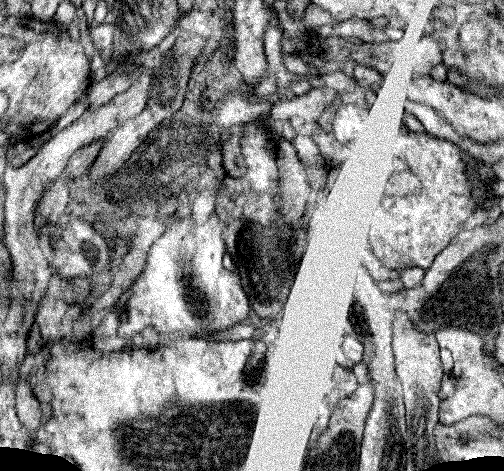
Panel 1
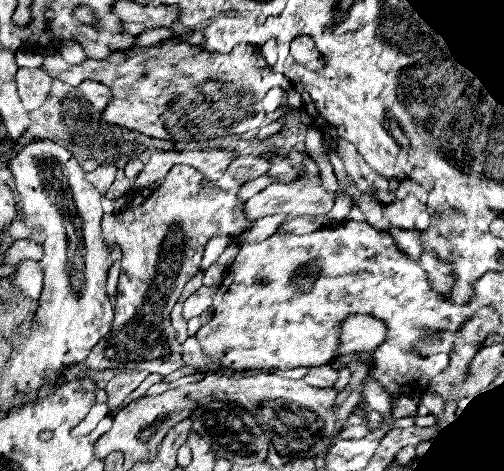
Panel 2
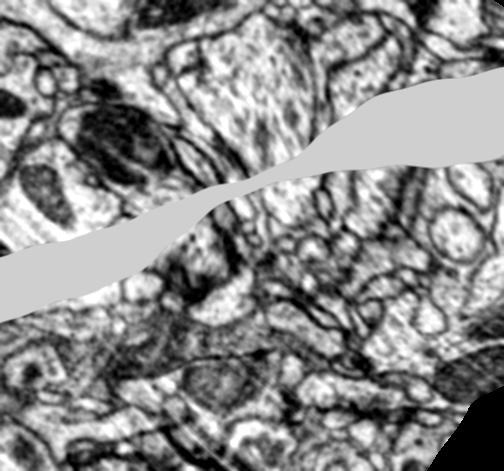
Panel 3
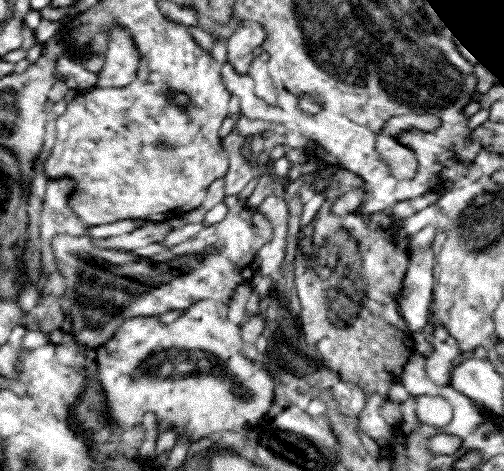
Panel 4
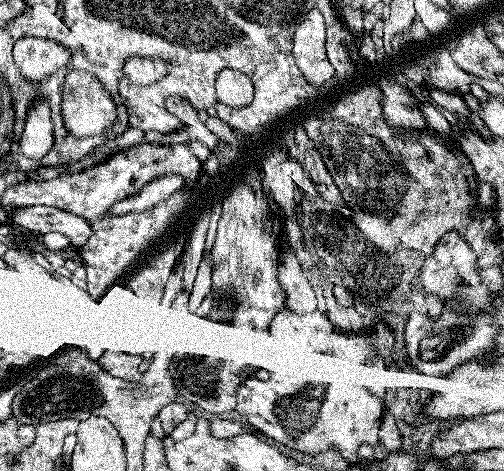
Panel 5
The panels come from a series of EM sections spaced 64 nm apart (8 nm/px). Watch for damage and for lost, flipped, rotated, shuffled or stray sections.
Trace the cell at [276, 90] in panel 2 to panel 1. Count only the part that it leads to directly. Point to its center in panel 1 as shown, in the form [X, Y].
[195, 22]

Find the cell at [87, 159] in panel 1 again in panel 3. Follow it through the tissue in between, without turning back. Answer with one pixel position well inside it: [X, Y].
[97, 406]

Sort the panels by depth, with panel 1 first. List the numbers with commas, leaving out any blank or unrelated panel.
1, 3, 5, 4, 2

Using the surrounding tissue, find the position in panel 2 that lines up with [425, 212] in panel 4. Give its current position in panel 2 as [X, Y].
[269, 29]

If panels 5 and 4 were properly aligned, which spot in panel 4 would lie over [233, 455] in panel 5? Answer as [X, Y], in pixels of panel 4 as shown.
[61, 379]

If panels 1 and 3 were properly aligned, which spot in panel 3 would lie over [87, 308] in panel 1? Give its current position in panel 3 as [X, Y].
[1, 330]

